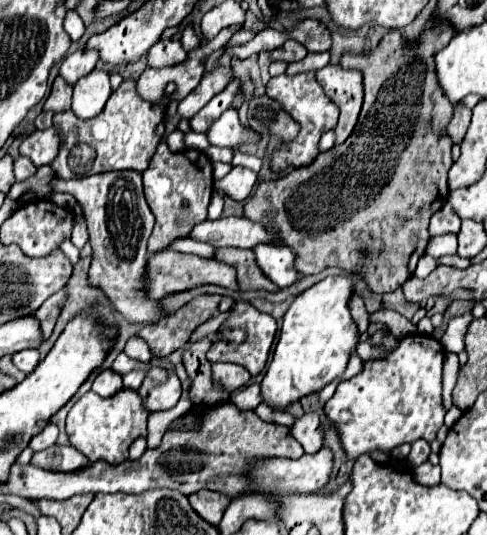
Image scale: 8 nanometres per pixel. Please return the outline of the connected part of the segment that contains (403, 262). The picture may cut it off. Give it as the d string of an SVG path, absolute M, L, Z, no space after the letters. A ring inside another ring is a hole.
M431 17L421 31L421 39L415 47L409 47L407 39L401 37L399 31L393 31L387 33L381 43L369 53L343 53L339 61L341 67L359 69L365 81L365 101L353 133L345 143L319 153L319 157L311 165L293 169L289 175L277 181L259 183L255 193L245 203L247 219L263 223L265 229L281 235L285 245L297 253L295 267L303 275L321 273L325 267L355 271L363 275L373 293L391 293L409 277L413 277L417 261L421 259L421 255L425 255L431 237L429 219L445 205L449 193L447 171L451 169L453 161L451 141L443 135L443 127L445 119L451 115L451 103L437 85L433 55L437 55L455 35L457 31L447 19ZM287 201L289 213L285 205ZM365 249L369 251L367 257L363 255Z

